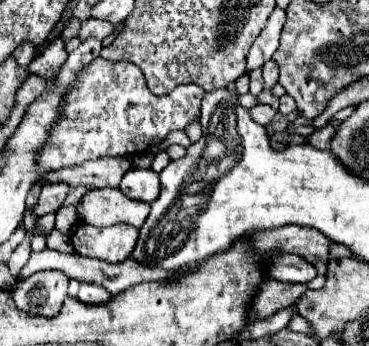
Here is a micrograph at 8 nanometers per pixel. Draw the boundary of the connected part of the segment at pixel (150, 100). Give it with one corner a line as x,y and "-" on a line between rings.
103,57
93,59
81,73
79,73
79,83
77,87
67,95
67,109
63,111
61,119
55,123
51,139
47,147
39,153
39,163
47,171
57,171
61,167
71,167
85,163
89,159
101,159
101,157
117,157
117,155
135,155
143,153
149,149
151,143
163,141
173,129
185,129
189,123
197,121
201,117
201,99
203,99
203,89
195,83
179,85
175,87
169,95
157,97
153,95
145,79
141,75
141,69
133,63
127,61
105,61

